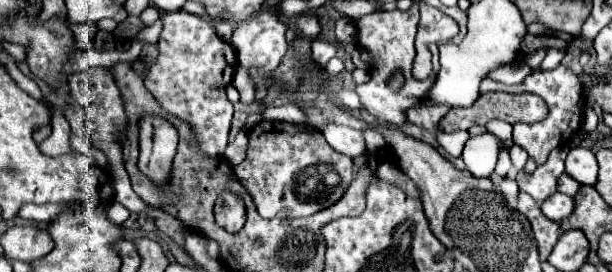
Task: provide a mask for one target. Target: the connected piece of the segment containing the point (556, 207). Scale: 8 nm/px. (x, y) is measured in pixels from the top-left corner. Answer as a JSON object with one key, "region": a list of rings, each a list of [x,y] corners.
{"region":[[[555,192],[547,202],[541,202],[539,208],[541,208],[541,212],[543,212],[549,220],[561,222],[563,218],[567,218],[567,216],[571,214],[571,210],[573,210],[573,198]]]}

